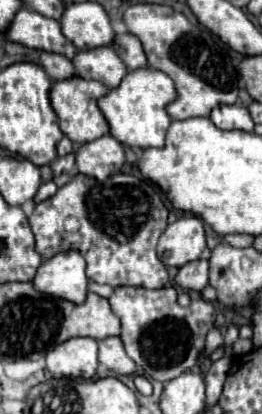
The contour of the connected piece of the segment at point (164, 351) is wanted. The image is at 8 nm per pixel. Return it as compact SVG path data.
M116 287L108 299L112 311L122 321L122 343L128 357L138 365L142 375L156 381L170 381L184 371L190 371L198 363L198 355L204 349L204 337L214 327L216 309L210 301L198 299L188 307L176 303L176 289L144 289L144 287Z

